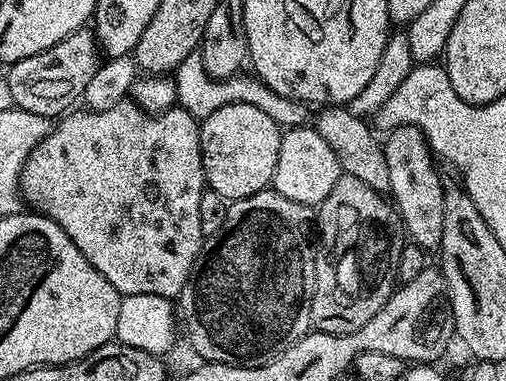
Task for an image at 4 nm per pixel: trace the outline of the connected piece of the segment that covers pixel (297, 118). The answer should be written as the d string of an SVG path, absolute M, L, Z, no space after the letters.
M196 53L184 57L184 61L180 61L178 68L172 72L172 78L177 87L177 106L199 121L216 113L216 109L220 109L226 103L256 105L256 109L268 113L268 117L272 117L272 121L276 121L276 125L283 129L307 126L312 119L312 111L307 104L298 103L295 99L288 97L280 97L280 93L268 89L268 85L264 85L262 80L253 73L239 73L232 76L231 79L208 77L208 69L204 69L204 61Z

